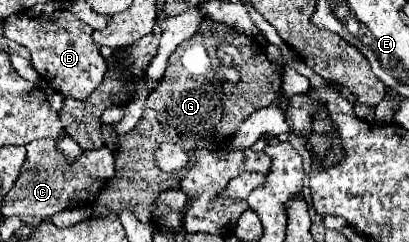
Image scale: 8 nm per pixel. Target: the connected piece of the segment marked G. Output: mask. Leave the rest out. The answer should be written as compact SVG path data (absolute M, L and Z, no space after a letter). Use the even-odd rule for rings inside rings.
M212 21L212 35L206 35L198 31L194 37L186 39L176 47L176 51L168 59L168 67L164 73L166 81L154 89L148 99L144 101L144 113L138 121L138 125L132 129L132 133L120 135L120 149L116 153L116 175L106 183L106 189L100 193L98 201L92 205L92 217L102 217L104 213L116 213L130 209L138 221L148 223L154 211L154 197L162 189L176 189L178 177L164 173L158 169L154 153L156 149L166 141L182 141L182 145L192 145L192 137L196 137L196 145L200 137L206 133L208 127L216 127L214 141L224 141L228 135L232 135L240 123L250 117L256 109L278 105L282 113L288 109L284 103L284 95L278 95L278 85L282 77L282 69L278 63L270 63L266 57L266 51L260 49L258 43L254 43L252 37ZM224 47L240 47L238 57L242 53L250 57L256 53L258 57L258 71L252 67L252 63L242 61L236 65L236 69L242 75L242 81L238 85L230 85L218 79L190 79L190 73L198 77L208 77L212 71L218 69L218 65L224 63ZM182 129L182 133L180 133ZM182 135L182 139L180 139Z

